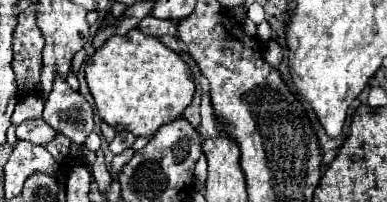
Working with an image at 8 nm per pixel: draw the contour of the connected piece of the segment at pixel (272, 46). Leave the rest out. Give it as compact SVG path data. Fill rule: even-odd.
M274 40L266 42L266 52L264 52L264 60L272 66L278 66L282 62L282 46Z

